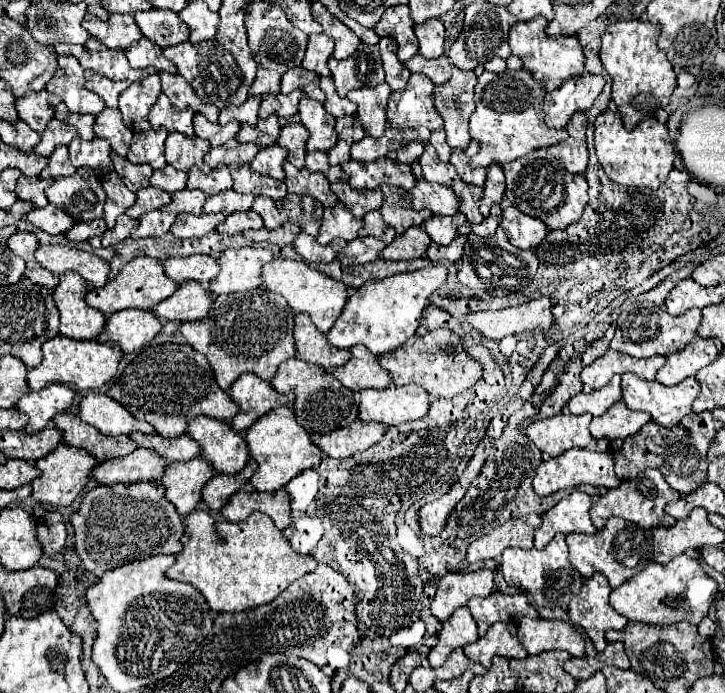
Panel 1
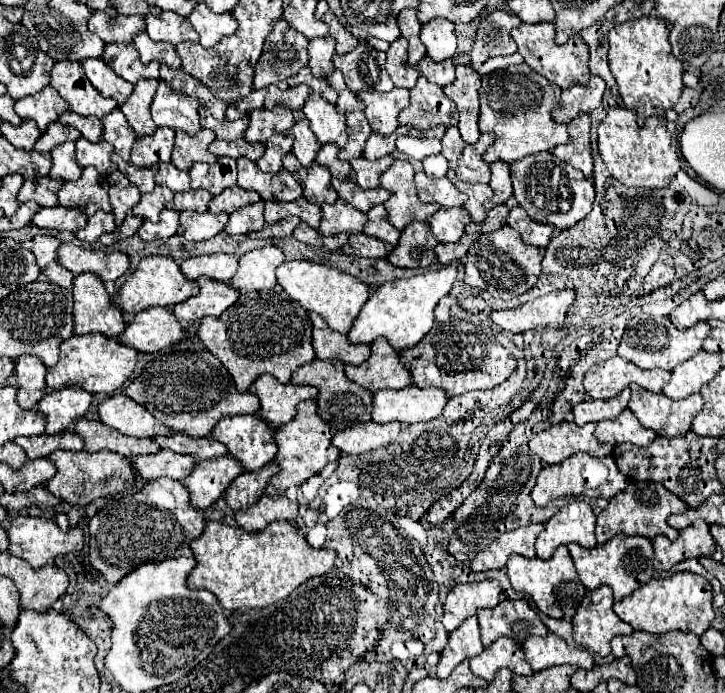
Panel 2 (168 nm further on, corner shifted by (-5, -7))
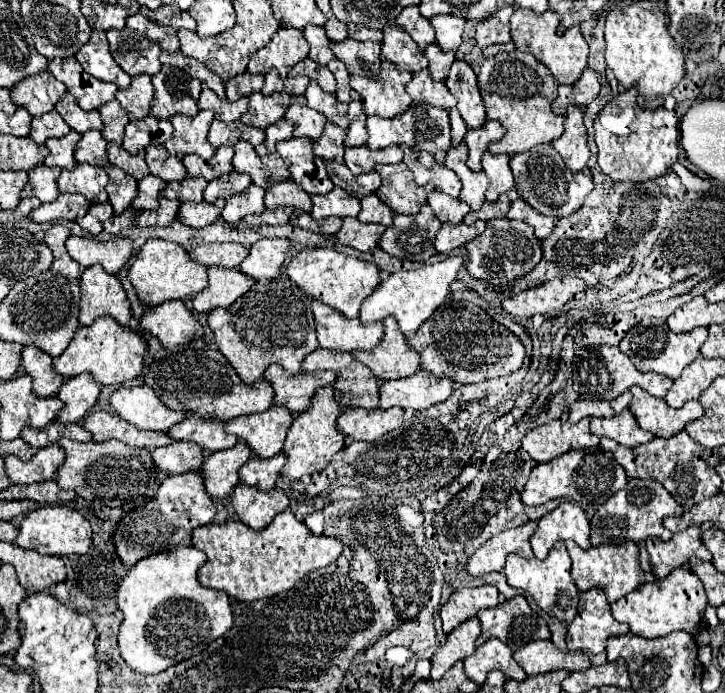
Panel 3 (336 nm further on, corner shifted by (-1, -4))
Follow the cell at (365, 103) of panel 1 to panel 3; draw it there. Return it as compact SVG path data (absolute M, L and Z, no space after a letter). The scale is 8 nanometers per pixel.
M382 61L380 77L350 77L352 89L362 97L364 113L382 119L400 117L412 103L406 93L406 83L412 79L408 71L396 69L390 61Z

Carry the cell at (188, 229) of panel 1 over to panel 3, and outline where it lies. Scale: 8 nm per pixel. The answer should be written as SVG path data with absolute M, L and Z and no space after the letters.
M218 199L214 205L212 203L182 203L180 211L178 211L178 221L182 221L184 225L192 227L192 229L202 229L206 225L210 225L212 221L216 221L220 217L224 209L224 199Z

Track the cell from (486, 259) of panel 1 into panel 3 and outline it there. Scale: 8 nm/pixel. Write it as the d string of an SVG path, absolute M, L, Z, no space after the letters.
M504 217L504 219L490 219L486 221L486 225L488 227L482 235L466 243L466 251L468 251L466 269L474 279L490 283L494 287L502 287L522 279L540 263L540 257L542 257L540 241L534 237L532 229L526 223L508 221Z

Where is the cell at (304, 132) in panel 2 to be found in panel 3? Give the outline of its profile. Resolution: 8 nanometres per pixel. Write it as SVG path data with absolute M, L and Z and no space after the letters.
M300 103L290 105L284 119L292 121L294 137L310 137L312 141L318 141L318 137L322 137L322 129L326 125L326 117L322 113Z

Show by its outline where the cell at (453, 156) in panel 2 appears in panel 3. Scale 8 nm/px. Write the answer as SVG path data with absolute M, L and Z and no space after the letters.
M456 107L450 111L450 129L452 129L452 141L450 141L450 149L452 149L454 145L462 143L462 139L464 139L464 135L466 135L466 131L468 131Z

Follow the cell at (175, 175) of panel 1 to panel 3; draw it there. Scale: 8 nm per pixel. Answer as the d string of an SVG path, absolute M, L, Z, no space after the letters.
M164 145L146 147L146 163L150 167L150 173L166 183L182 181L186 177L186 169L182 161L178 157L172 157Z

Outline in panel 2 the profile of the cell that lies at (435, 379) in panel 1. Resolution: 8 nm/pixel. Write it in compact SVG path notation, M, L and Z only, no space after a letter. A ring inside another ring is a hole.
M450 318L446 324L436 322L432 330L412 348L402 352L402 362L410 368L414 384L420 388L436 386L444 388L448 396L464 394L470 390L488 390L502 384L516 370L516 358L480 324L472 324L460 318ZM440 346L440 360L438 360Z

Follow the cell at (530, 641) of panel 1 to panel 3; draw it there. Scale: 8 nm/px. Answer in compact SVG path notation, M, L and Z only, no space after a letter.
M550 639L532 641L514 653L514 659L528 675L568 669L584 671L590 667L590 659L584 651L560 651Z

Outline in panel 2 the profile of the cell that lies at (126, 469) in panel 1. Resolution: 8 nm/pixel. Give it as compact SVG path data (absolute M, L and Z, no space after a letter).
M160 450L158 454L152 456L138 456L132 460L134 468L140 472L142 478L154 480L168 476L172 480L184 480L190 476L196 460L194 456L188 454L176 454L172 450Z

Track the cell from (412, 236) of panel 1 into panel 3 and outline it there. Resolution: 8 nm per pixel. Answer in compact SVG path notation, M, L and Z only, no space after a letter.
M424 205L418 215L394 215L394 225L388 227L380 239L380 247L402 261L418 261L424 263L432 255L436 255L434 249L434 237L442 223L434 217L432 209Z

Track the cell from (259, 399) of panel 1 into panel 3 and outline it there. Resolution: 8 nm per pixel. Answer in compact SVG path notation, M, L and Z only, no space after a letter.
M270 365L264 371L264 379L274 389L272 405L290 409L292 415L302 413L310 405L310 397L316 389L328 387L334 383L336 373L332 371L318 371L318 373L300 373L288 375L280 365Z

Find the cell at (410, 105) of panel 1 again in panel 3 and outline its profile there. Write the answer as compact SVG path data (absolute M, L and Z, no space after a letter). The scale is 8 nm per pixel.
M428 69L414 73L410 85L406 85L406 91L412 97L412 105L432 105L446 111L456 107L456 101L450 97L446 85L442 81L432 81Z

